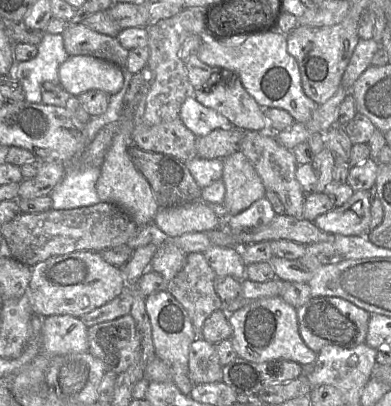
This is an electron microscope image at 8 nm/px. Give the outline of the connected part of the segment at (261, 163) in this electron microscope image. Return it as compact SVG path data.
M245 131L239 150L255 168L266 191L277 193L284 206L284 214L303 218L306 193L296 178L298 163L295 160L292 150L281 145L271 131Z

